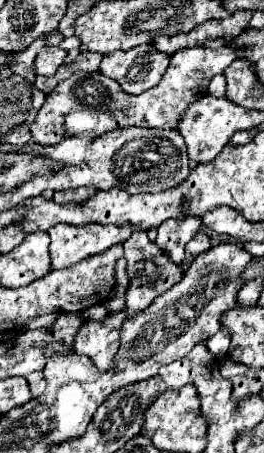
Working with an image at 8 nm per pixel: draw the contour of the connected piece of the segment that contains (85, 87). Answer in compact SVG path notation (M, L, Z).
M191 47L179 49L159 81L157 87L141 93L125 93L117 81L101 73L73 73L69 79L61 81L51 95L47 95L35 123L31 125L31 137L35 143L59 143L67 135L87 135L97 137L119 127L157 127L157 129L175 129L177 119L185 107L201 95L207 95L207 87L213 75L223 73L235 59L231 47L205 49Z

